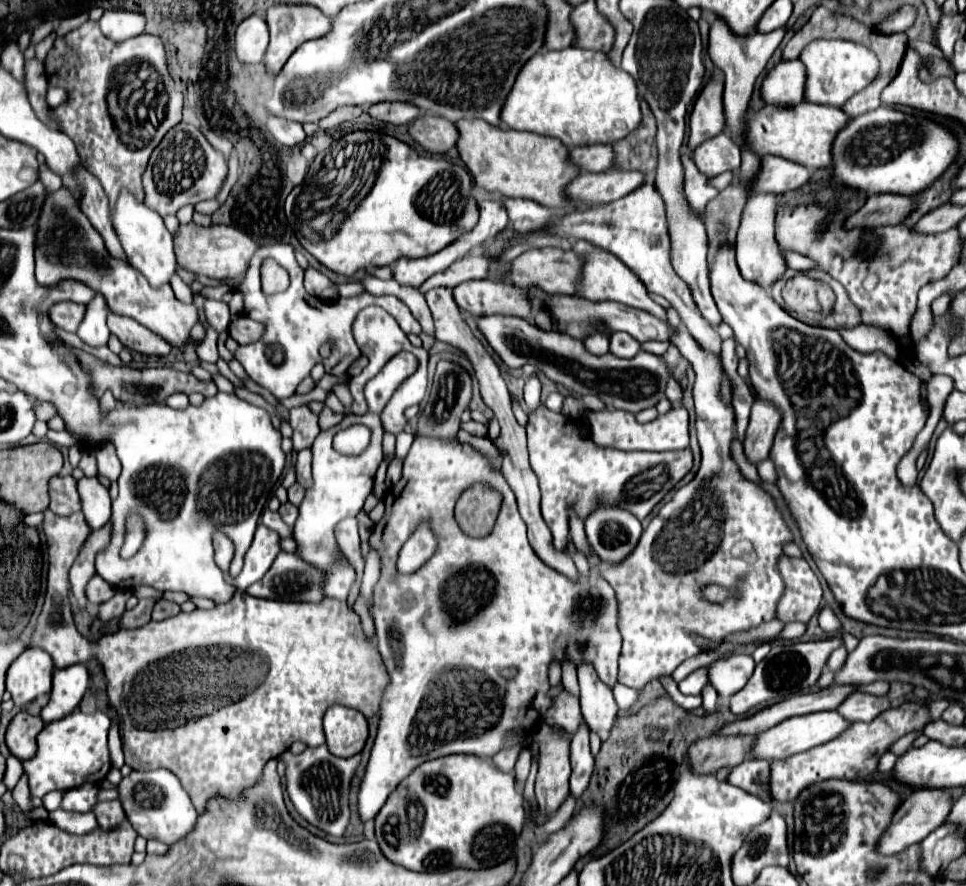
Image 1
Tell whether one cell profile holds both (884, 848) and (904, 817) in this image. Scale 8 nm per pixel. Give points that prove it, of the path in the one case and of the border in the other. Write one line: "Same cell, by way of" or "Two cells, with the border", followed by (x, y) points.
Same cell, by way of (900, 834)

